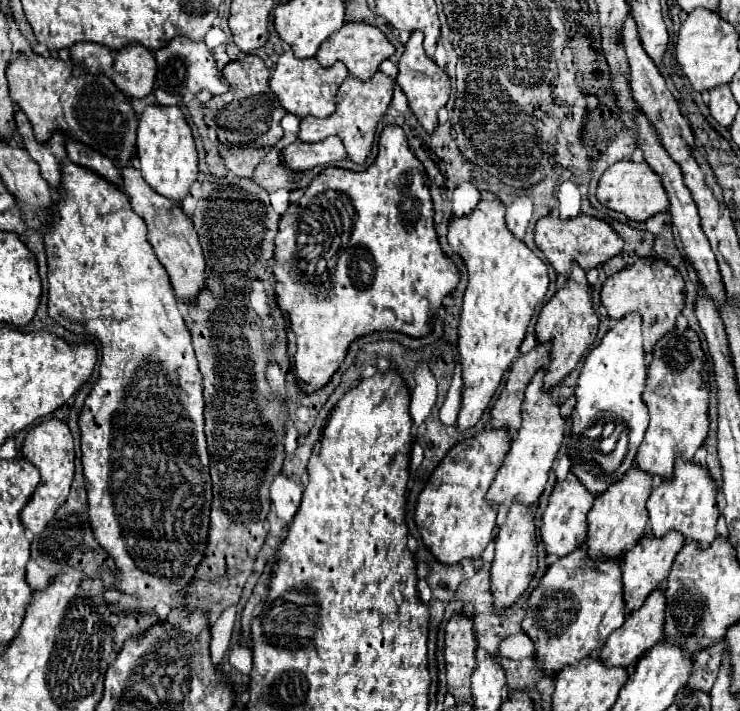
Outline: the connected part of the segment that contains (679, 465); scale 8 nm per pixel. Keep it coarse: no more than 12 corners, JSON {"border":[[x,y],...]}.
{"border":[[677,459],[653,489],[655,537],[679,531],[707,547],[717,537],[715,483],[707,469]]}

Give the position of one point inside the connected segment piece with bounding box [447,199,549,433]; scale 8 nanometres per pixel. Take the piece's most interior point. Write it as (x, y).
(507, 280)

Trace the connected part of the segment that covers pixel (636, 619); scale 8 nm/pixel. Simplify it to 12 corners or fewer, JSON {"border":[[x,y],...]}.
{"border":[[655,589],[599,651],[605,667],[633,665],[663,637]]}

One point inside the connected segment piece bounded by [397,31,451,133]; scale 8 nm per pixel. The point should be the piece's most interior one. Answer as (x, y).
(426, 87)

